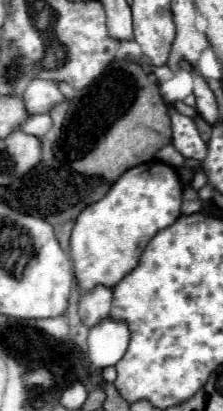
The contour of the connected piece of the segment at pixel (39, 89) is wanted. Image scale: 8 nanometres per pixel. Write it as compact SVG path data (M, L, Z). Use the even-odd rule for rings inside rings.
M33 79L23 93L23 99L25 99L27 111L31 115L35 115L35 113L47 113L57 103L61 103L65 97L61 95L57 83L43 81L43 79Z

